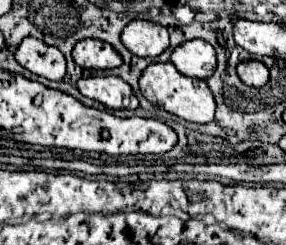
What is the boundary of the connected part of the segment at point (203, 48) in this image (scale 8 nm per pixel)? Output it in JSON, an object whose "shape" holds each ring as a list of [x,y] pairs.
{"shape":[[[188,40],[172,52],[172,64],[184,76],[210,78],[216,70],[216,52],[204,40]]]}

